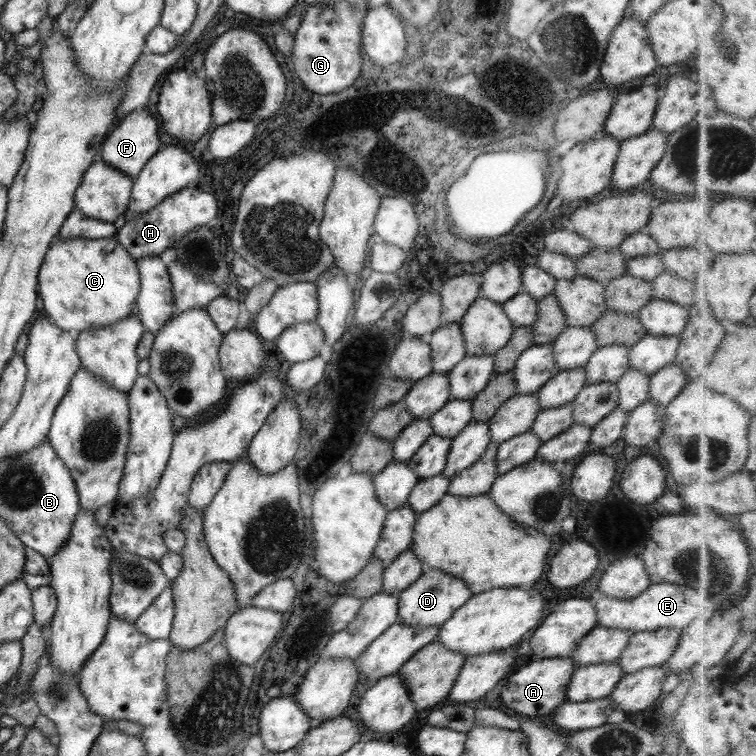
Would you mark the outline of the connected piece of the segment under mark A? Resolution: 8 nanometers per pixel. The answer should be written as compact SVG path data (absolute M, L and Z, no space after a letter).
M543 658L537 662L529 662L507 678L507 684L501 690L499 698L503 706L509 708L511 714L515 712L520 719L549 714L565 702L565 691L575 669L570 658Z

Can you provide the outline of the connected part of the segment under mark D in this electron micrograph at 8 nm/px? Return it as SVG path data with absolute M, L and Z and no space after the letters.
M424 570L413 584L409 584L397 595L397 622L407 626L438 628L453 614L453 611L463 606L471 595L469 586L459 578L441 570Z

